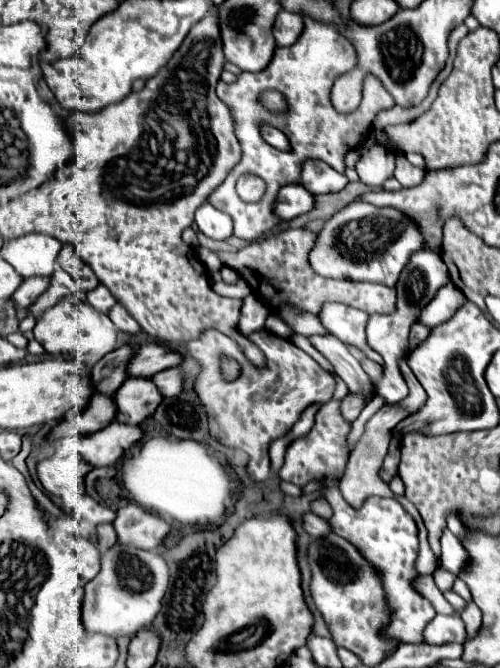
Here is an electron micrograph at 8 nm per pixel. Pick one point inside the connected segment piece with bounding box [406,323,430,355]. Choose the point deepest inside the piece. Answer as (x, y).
(419, 331)

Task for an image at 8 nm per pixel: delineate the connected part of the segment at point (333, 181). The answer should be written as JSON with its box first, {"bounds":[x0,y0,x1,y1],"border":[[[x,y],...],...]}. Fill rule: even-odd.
{"bounds":[300,159,348,195],"border":[[[308,159],[308,163],[304,163],[300,183],[308,191],[318,195],[318,193],[336,193],[336,191],[344,189],[348,179],[346,179],[346,175],[340,175],[338,171],[328,167],[324,161]],[[314,189],[318,189],[318,191],[314,191]],[[328,189],[332,189],[332,191],[328,191]]]}

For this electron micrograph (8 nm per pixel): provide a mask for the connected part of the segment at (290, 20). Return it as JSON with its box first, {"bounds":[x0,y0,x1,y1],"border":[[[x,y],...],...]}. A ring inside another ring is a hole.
{"bounds":[272,11,304,45],"border":[[[280,11],[272,27],[272,35],[276,35],[278,45],[292,45],[302,33],[302,29],[304,29],[304,23],[300,15],[292,15],[290,11]]]}

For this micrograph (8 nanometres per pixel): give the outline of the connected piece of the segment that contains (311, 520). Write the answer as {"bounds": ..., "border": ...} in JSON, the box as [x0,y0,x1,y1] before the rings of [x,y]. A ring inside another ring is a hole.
{"bounds":[302,513,330,537],"border":[[[304,513],[302,515],[302,527],[304,531],[310,535],[310,537],[324,537],[328,531],[330,531],[330,525],[326,519],[320,519],[318,515],[314,513]]]}

